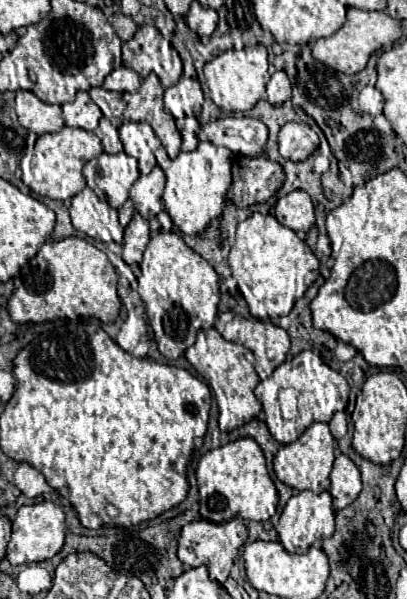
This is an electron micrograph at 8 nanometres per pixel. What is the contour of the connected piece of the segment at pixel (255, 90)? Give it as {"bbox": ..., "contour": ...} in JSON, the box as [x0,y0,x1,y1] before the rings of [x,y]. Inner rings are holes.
{"bbox":[203,45,269,113],"contour":[[[255,45],[249,49],[229,49],[215,57],[213,61],[205,63],[203,67],[205,83],[209,87],[209,95],[213,103],[227,113],[245,113],[249,111],[259,99],[265,97],[265,85],[269,81],[267,73],[267,49],[263,45]]]}

